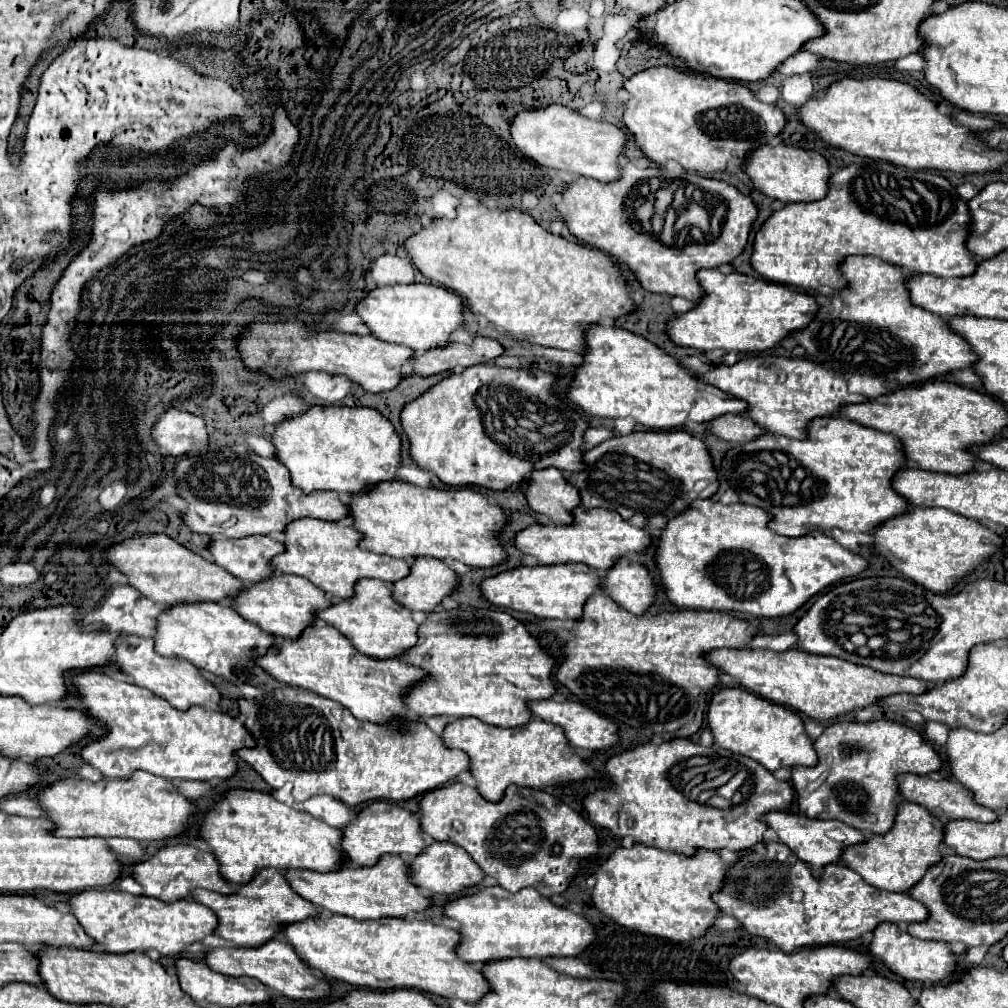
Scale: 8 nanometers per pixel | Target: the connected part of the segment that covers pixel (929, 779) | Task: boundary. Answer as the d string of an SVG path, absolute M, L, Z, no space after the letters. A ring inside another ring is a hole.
M900 774L900 776L896 776L896 780L898 780L898 792L904 800L928 808L928 812L936 818L942 818L942 816L946 816L944 820L968 818L968 820L978 820L978 822L994 822L996 820L994 810L976 804L972 800L972 794L968 794L964 790L964 786L956 784L954 780L946 780L946 778L936 780L934 776L918 776L918 774Z

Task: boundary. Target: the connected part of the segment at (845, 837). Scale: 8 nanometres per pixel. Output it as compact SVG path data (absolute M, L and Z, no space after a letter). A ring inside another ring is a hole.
M772 810L772 812L764 814L760 820L768 828L776 830L776 834L780 836L780 842L786 844L800 860L808 862L816 876L820 874L820 868L824 864L832 864L832 862L840 860L840 852L846 846L858 844L864 840L864 834L860 830L842 824L840 820L812 820L804 814L792 814L792 812L780 812L780 810Z

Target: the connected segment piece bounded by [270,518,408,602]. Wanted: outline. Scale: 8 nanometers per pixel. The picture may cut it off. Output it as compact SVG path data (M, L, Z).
M292 520L288 528L284 528L286 542L284 552L272 558L272 568L286 574L304 576L316 588L326 592L332 600L346 600L354 592L354 582L358 578L378 578L388 584L404 578L408 574L408 564L404 560L396 560L392 556L380 556L374 552L366 552L358 546L360 534L352 528L352 520Z

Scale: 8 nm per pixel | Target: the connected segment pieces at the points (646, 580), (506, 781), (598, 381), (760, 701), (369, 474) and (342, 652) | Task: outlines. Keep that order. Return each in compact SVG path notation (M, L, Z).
M622 556L612 568L608 568L600 578L600 588L608 598L636 616L650 608L656 592L648 570L642 564L632 562L628 556Z
M458 718L444 726L442 740L448 748L456 748L468 754L468 772L478 782L478 792L492 802L500 800L510 784L542 788L564 782L578 782L586 776L596 776L596 772L570 750L562 728L540 718L534 718L528 724L516 728L492 726L478 718Z
M592 324L586 326L584 330L584 352L582 352L582 364L576 366L574 376L570 386L566 388L564 396L580 406L586 416L594 418L634 418L636 422L656 428L656 430L666 430L666 428L676 428L682 426L686 420L692 422L708 422L720 414L742 414L746 408L746 402L740 402L734 396L724 394L718 388L712 388L708 384L702 384L696 380L688 370L684 370L676 358L668 356L662 352L658 346L648 342L642 336L636 336L624 328L614 328L614 326L602 326L602 324Z
M720 688L714 692L708 704L708 728L714 736L714 742L730 752L748 756L760 762L768 770L792 768L796 764L810 766L818 762L812 740L804 732L800 716L772 700L766 700L758 694L752 694L744 688Z
M308 406L306 412L274 424L270 442L276 448L276 460L290 470L292 484L304 492L334 490L354 494L366 484L398 478L400 438L394 426L374 408Z
M310 624L298 638L276 636L272 648L268 648L264 656L256 656L256 666L284 684L300 686L332 698L348 708L356 718L378 724L384 724L392 716L406 716L404 702L400 700L404 688L416 684L426 674L424 670L400 660L376 660L372 656L362 656L346 636L328 624Z

